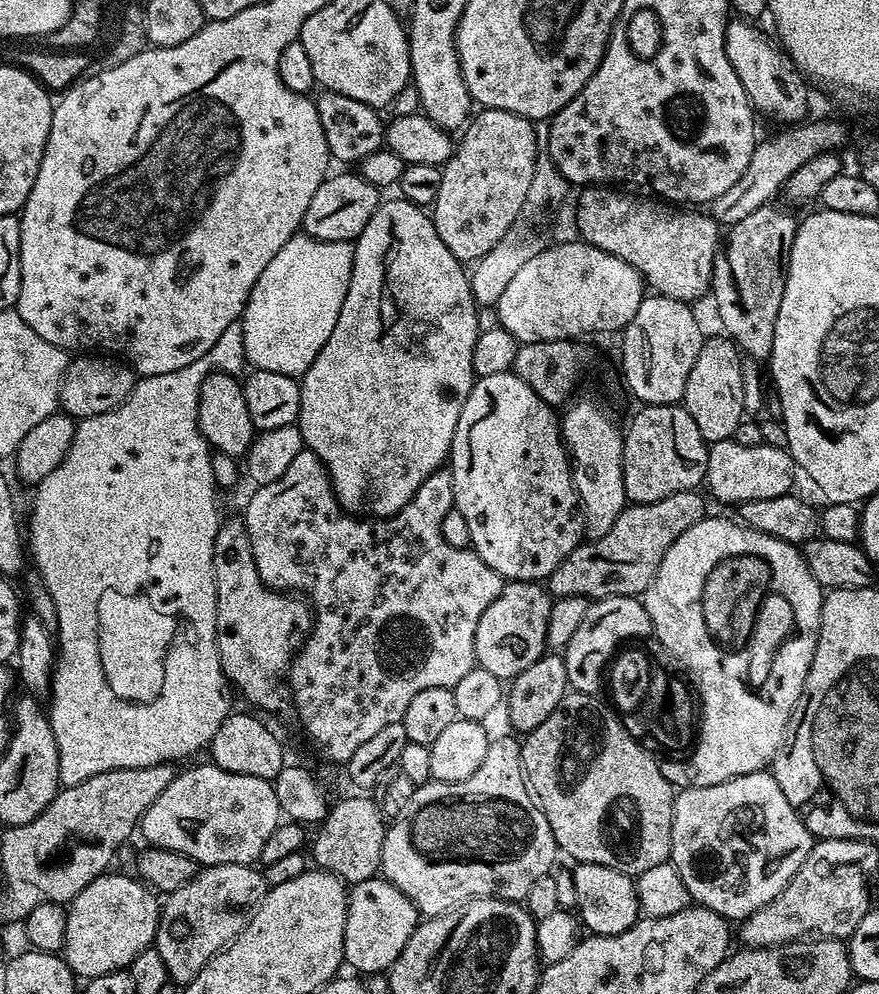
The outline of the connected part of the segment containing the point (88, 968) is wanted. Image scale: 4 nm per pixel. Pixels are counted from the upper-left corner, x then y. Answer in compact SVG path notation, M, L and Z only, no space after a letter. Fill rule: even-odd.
M112 875L94 878L94 882L67 905L62 955L80 978L131 969L134 958L138 958L142 950L153 947L156 938L161 909L155 900L157 897L139 879Z

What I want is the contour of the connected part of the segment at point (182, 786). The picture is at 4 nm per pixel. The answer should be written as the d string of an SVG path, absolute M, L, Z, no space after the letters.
M211 762L200 764L197 768L188 768L184 773L173 775L170 786L154 798L138 825L139 835L148 839L154 848L165 848L171 852L181 852L196 861L197 865L210 864L246 864L255 865L262 854L262 846L270 834L282 822L282 813L276 797L276 785L273 781L254 778L250 774L227 772Z

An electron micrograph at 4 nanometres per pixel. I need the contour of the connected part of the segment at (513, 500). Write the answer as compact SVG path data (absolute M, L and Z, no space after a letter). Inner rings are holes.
M509 370L479 377L473 383L470 394L466 398L466 406L462 406L462 414L458 418L458 430L454 430L454 442L450 453L450 471L452 473L453 505L466 518L466 526L470 526L471 547L480 555L482 562L490 566L505 581L543 581L552 575L553 570L569 556L581 543L584 531L582 509L576 498L576 488L572 484L572 469L566 445L562 439L562 428L555 416L553 405L545 402L541 393L535 392L521 376Z

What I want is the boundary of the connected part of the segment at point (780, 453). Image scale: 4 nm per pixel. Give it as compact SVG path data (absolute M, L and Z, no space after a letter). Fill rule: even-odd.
M733 438L719 440L717 444L711 445L704 478L713 498L724 504L739 506L749 504L751 500L789 495L793 491L794 461L783 447L771 448L770 444L765 442L758 446L742 446Z

